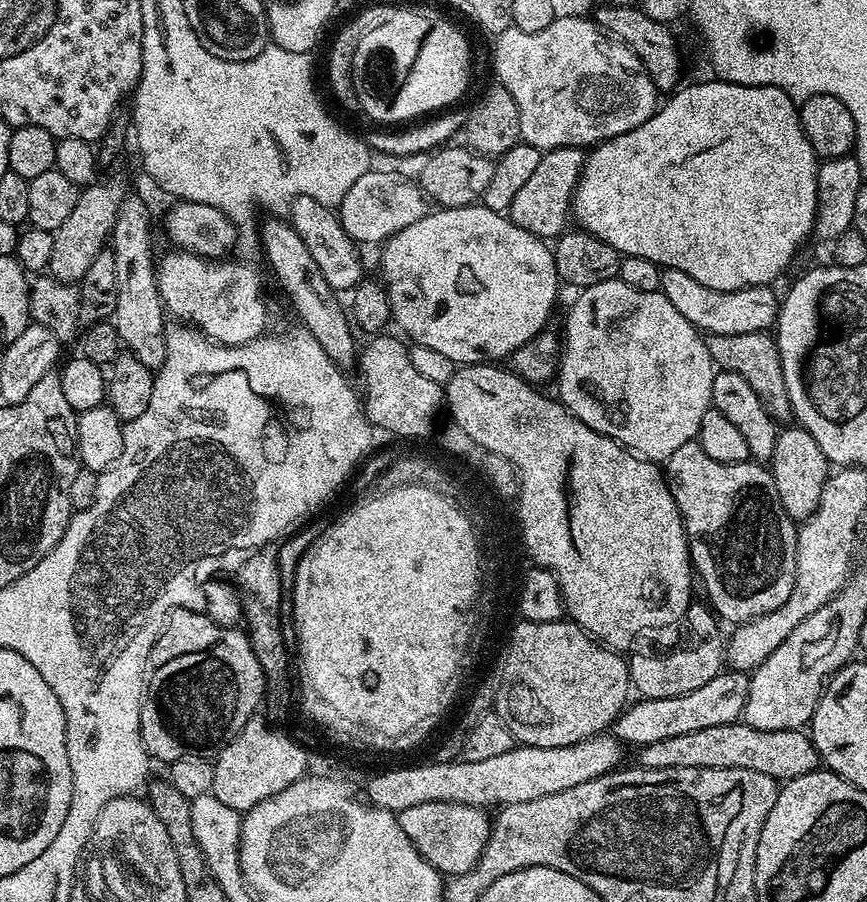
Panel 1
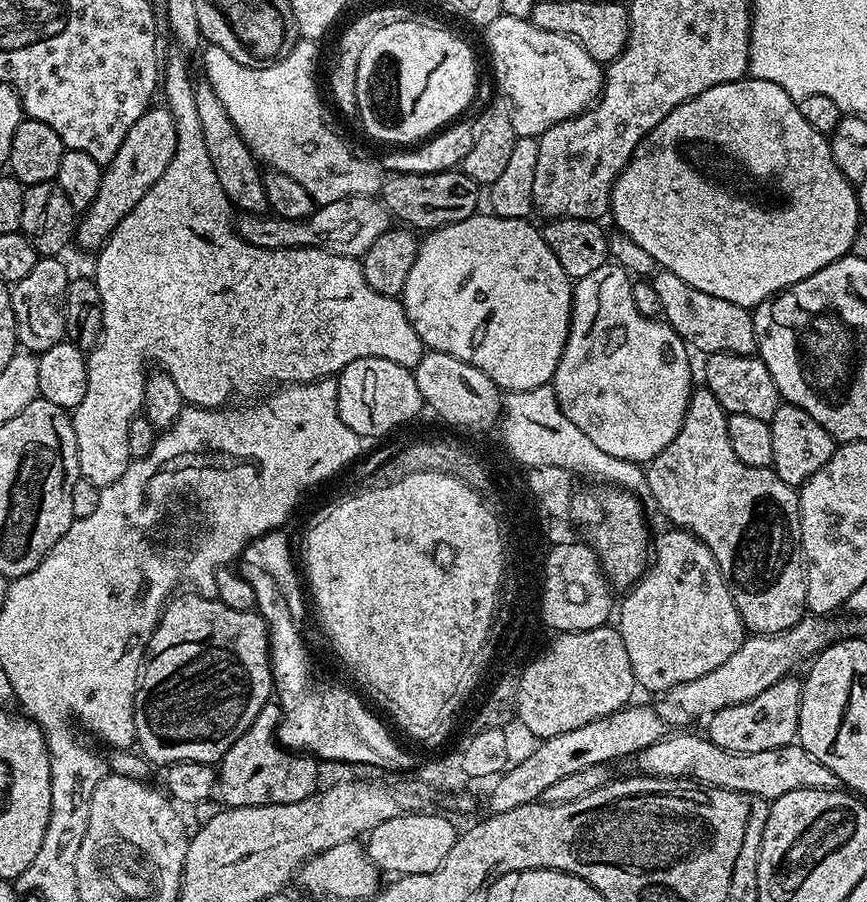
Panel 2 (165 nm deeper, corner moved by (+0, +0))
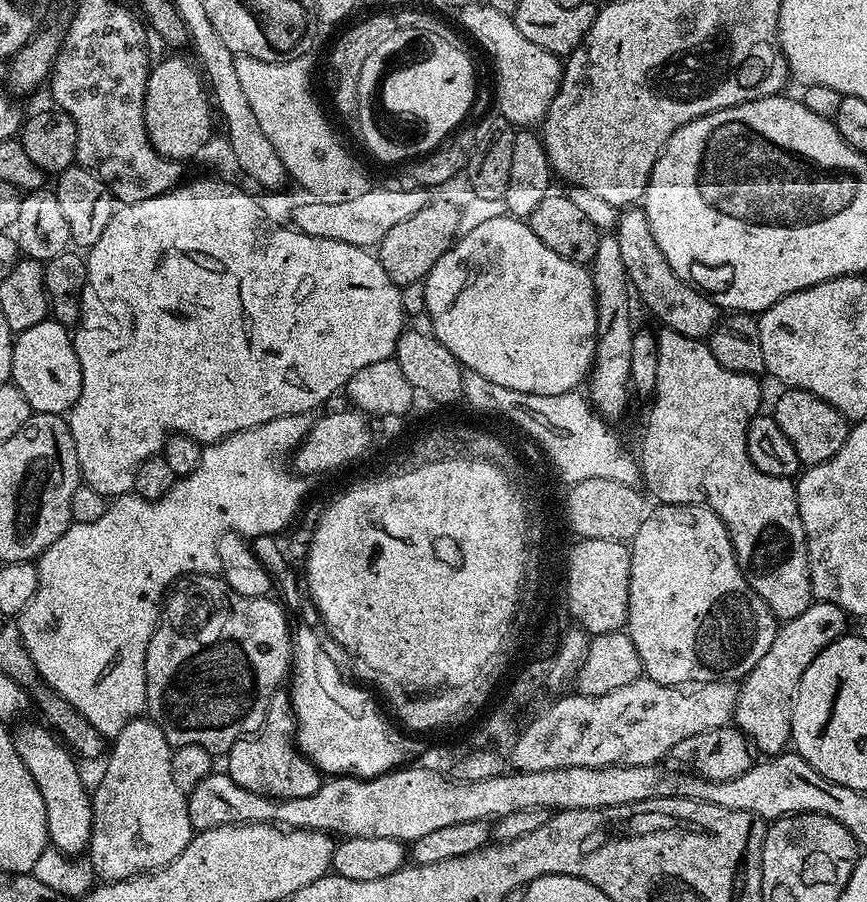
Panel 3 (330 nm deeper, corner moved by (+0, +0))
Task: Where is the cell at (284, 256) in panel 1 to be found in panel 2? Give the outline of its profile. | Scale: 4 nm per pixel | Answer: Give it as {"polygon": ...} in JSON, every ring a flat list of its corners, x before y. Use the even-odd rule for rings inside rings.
{"polygon":[[206,82,196,84,194,103,198,105,198,122,202,122,202,138,206,138,206,154,210,154,210,162,214,162,214,174,218,174,218,183,221,184,222,190,226,190,228,201,244,214,267,213,268,195,261,161,257,160,250,146,242,138,238,126,230,122,226,106,222,106,218,94,214,94,214,90]]}

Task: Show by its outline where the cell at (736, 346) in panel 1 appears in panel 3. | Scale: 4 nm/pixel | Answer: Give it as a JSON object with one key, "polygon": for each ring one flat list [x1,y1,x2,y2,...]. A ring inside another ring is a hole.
{"polygon":[[629,206,621,211,614,229,618,242,618,250,622,254,622,263,628,271,628,282,633,293,640,295,648,312,663,327,674,330,678,334,686,334,686,338,704,340,712,335,722,319,721,309,717,308,709,296,703,296,697,288,693,288,684,280,678,279,670,262,666,262,666,254,658,250,658,242,654,242,654,233,650,230,650,222,646,218,643,207]]}

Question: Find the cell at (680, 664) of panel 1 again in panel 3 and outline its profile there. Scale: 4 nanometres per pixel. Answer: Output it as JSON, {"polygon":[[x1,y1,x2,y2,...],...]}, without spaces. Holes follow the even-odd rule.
{"polygon":[[657,503,649,511,646,522,642,522,636,537,630,541,630,547,632,549,630,554,630,598,628,599,626,631,634,642,634,650,638,650,640,666,647,679,673,686,701,684,716,680,739,682,748,675,750,670,754,670,754,666,758,666,758,658,762,658,762,654,766,654,766,650,770,650,770,642,774,642,778,618,770,610,770,606,766,606,766,602,762,602,762,598,758,598,758,594,754,594,754,590,746,582,744,572,736,565,736,555,734,546,730,542,730,534,726,530,722,518,718,518,718,514,714,514,714,510,710,510,704,504]]}

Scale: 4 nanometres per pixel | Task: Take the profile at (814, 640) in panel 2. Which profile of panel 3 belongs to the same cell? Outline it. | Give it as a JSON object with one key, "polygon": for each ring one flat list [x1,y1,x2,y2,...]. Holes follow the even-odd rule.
{"polygon":[[641,678,630,682,630,686,610,690,610,694,564,696,561,700,554,701,541,716,534,717,525,726,524,733,512,744,510,764,518,772,562,770,570,766,605,768,615,764,654,764,663,761,663,756,667,757,672,748,678,746,678,742,682,742,682,738,694,738,694,734,731,725,736,715,737,691,737,685,727,680,673,686]]}

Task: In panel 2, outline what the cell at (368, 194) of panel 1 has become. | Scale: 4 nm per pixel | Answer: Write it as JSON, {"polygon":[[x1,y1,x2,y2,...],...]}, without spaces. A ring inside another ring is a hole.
{"polygon":[[348,196,338,202,319,205,306,219,282,219,275,214,245,213,239,217,236,231,244,241,260,249,316,247,343,257,359,259,375,240,392,226,392,216,375,197]]}

